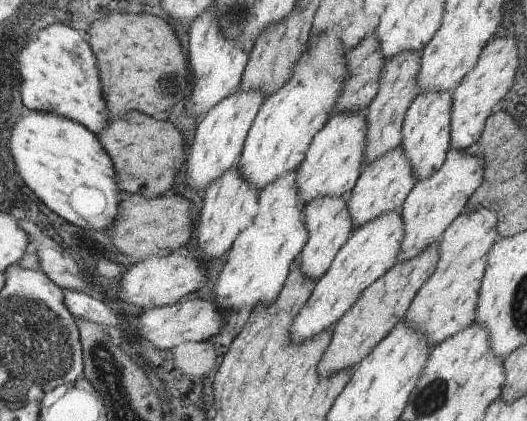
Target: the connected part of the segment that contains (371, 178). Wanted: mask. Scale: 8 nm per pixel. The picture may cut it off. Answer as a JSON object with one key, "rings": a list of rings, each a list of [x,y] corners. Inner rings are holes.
{"rings":[[[402,145],[377,159],[373,164],[366,165],[363,174],[360,176],[359,183],[356,184],[354,191],[348,196],[348,209],[355,229],[368,222],[373,222],[380,216],[402,210],[416,184],[417,181],[411,163],[406,157]]]}

